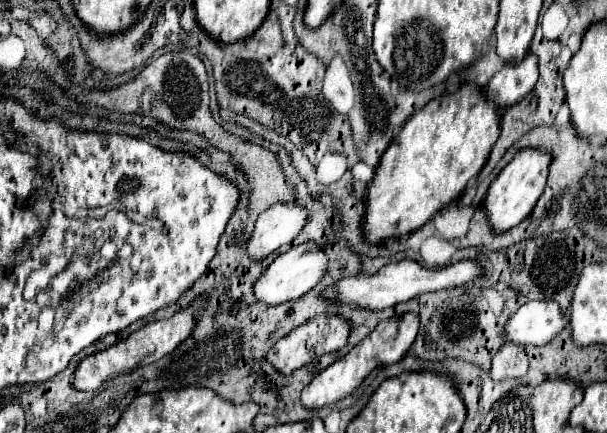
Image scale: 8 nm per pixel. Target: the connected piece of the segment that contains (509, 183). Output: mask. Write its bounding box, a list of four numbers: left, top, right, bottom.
[484,149,550,233]

